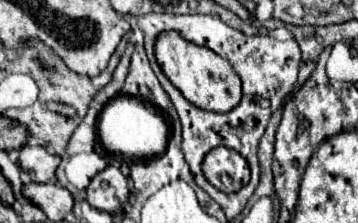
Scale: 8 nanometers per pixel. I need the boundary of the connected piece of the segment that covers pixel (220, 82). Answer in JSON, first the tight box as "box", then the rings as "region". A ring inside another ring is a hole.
{"box":[155,31,241,113],"region":[[[163,31],[155,41],[155,57],[167,79],[183,93],[183,97],[199,109],[227,113],[241,101],[241,79],[231,63],[207,47],[183,39],[177,31]]]}

